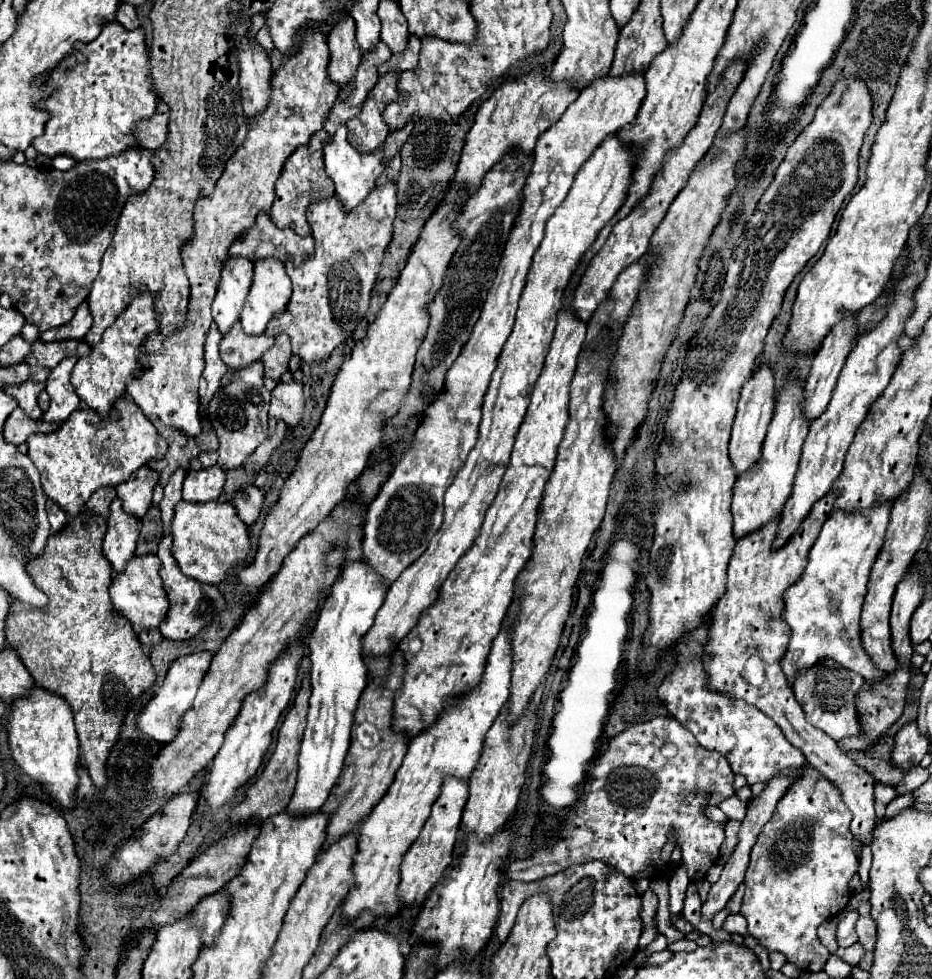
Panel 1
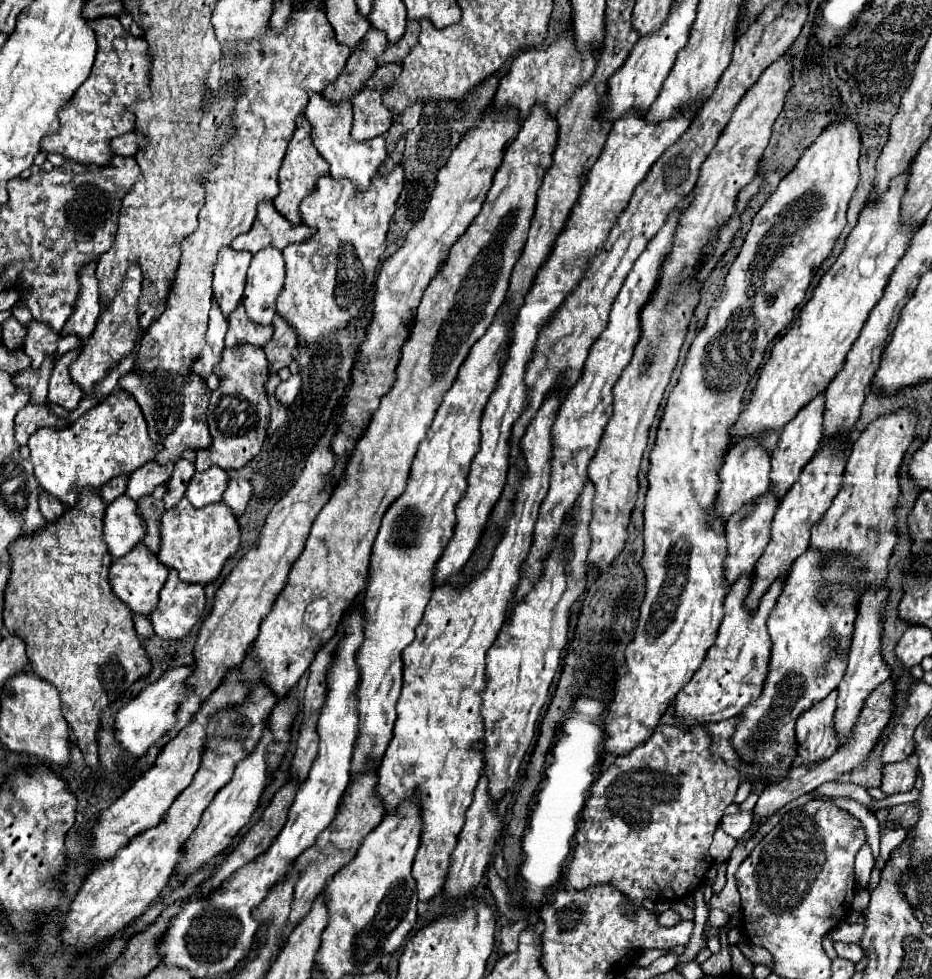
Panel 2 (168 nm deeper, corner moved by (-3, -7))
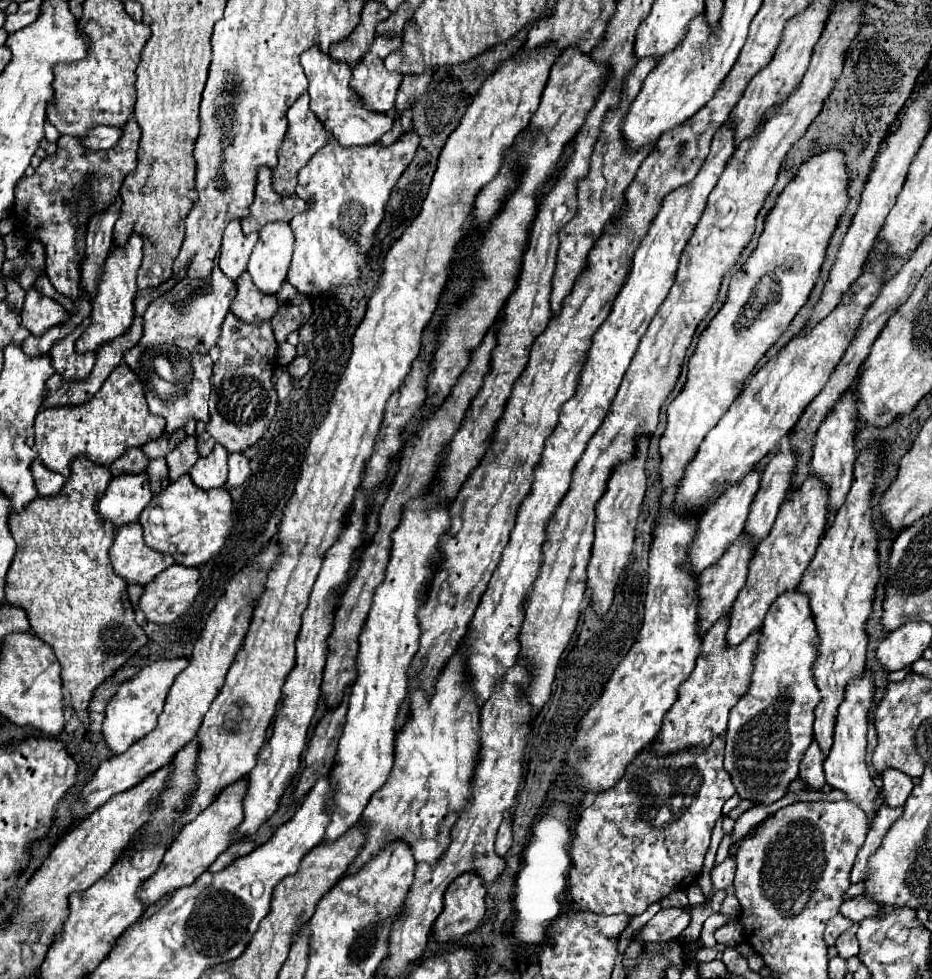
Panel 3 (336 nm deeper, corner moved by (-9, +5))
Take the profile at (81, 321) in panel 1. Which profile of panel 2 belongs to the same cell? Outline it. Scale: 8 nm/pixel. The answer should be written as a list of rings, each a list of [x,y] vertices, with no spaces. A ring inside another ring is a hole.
[[[94,259],[80,269],[78,299],[74,305],[74,313],[70,315],[62,333],[64,335],[78,335],[80,339],[86,341],[86,337],[90,337],[92,329],[96,327],[100,311],[102,311],[102,305],[100,305],[100,289],[98,289],[96,259]]]

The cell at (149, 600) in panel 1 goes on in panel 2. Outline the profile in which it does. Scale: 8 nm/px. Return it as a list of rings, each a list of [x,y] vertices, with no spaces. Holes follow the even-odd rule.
[[[138,543],[124,557],[114,559],[112,567],[110,567],[110,585],[112,585],[114,595],[118,599],[122,599],[134,613],[144,613],[144,615],[152,613],[152,609],[156,609],[158,591],[166,583],[166,577],[168,577],[168,569],[164,565],[160,565],[158,557],[152,551],[148,551],[142,543]]]

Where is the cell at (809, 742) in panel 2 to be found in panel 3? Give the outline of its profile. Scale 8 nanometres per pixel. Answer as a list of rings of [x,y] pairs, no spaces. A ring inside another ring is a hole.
[[[812,739],[810,747],[808,747],[808,751],[800,763],[800,777],[806,781],[808,789],[818,789],[826,783],[824,781],[824,769],[822,769],[824,757],[826,755],[822,755],[822,749],[818,747],[816,739]]]

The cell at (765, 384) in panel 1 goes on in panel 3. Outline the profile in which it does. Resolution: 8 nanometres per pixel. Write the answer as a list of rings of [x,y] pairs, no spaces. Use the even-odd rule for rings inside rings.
[[[752,469],[750,473],[746,473],[746,477],[742,477],[742,481],[736,481],[734,485],[726,487],[722,497],[716,499],[712,505],[708,505],[708,509],[702,513],[698,533],[694,537],[694,545],[690,545],[690,563],[698,573],[714,565],[722,557],[724,549],[734,541],[734,537],[738,537],[744,531],[750,505],[760,489],[760,479],[762,479],[762,471]]]

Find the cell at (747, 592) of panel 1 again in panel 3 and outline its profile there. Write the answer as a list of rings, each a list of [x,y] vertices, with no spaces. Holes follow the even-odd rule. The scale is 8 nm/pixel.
[[[720,617],[710,631],[702,639],[702,653],[696,659],[696,667],[692,675],[682,683],[678,701],[670,707],[670,711],[664,717],[662,725],[662,741],[658,735],[658,753],[672,753],[684,747],[692,745],[710,745],[714,735],[720,735],[726,731],[728,725],[728,713],[738,703],[738,699],[746,693],[750,685],[750,673],[754,669],[754,657],[758,649],[758,641],[762,631],[756,629],[750,633],[748,639],[744,639],[740,645],[730,647],[726,643],[726,631],[730,627],[730,617]]]

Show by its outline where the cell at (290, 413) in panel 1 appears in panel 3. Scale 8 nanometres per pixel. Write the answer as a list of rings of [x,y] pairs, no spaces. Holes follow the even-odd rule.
[[[296,357],[290,365],[288,365],[288,373],[292,379],[302,379],[310,369],[310,361],[308,357]]]

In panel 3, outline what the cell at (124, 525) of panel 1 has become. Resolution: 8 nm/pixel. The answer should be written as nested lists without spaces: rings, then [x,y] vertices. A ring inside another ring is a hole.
[[[120,475],[108,485],[104,497],[98,503],[98,513],[114,527],[136,523],[140,513],[150,503],[152,493],[148,487],[148,475]]]

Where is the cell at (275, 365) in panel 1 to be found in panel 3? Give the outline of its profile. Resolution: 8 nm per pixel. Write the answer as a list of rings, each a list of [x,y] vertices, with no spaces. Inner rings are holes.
[[[284,283],[276,297],[278,297],[280,309],[272,319],[272,329],[274,329],[276,341],[284,343],[290,333],[298,331],[308,321],[308,317],[312,315],[312,305],[310,305],[310,299],[298,293],[290,283]]]

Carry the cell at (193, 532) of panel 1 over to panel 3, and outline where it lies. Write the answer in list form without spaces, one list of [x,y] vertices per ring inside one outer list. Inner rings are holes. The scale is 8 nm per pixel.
[[[182,475],[150,501],[138,523],[144,529],[148,547],[172,555],[176,563],[186,567],[200,567],[222,549],[230,535],[230,527],[234,527],[232,497],[224,487],[204,491],[196,487],[188,475]]]

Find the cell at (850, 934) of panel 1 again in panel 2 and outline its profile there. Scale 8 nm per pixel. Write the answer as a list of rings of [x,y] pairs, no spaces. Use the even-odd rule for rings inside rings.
[[[834,943],[834,949],[836,949],[838,957],[848,959],[848,961],[852,961],[852,963],[858,963],[858,961],[864,957],[862,947],[856,945],[856,943]]]

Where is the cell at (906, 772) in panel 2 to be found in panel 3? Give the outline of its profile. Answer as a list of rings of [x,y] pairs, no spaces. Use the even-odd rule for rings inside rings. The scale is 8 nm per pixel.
[[[886,769],[886,773],[882,773],[882,781],[884,781],[882,791],[886,793],[886,805],[890,807],[904,805],[914,787],[912,777],[906,777],[906,773],[898,769]]]

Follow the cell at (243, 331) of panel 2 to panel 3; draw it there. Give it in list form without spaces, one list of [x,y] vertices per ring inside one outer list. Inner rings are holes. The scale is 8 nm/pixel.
[[[244,273],[240,281],[236,283],[238,295],[232,301],[232,313],[242,321],[250,325],[258,325],[264,321],[270,321],[274,313],[278,313],[276,295],[264,295],[256,289],[250,275]]]

